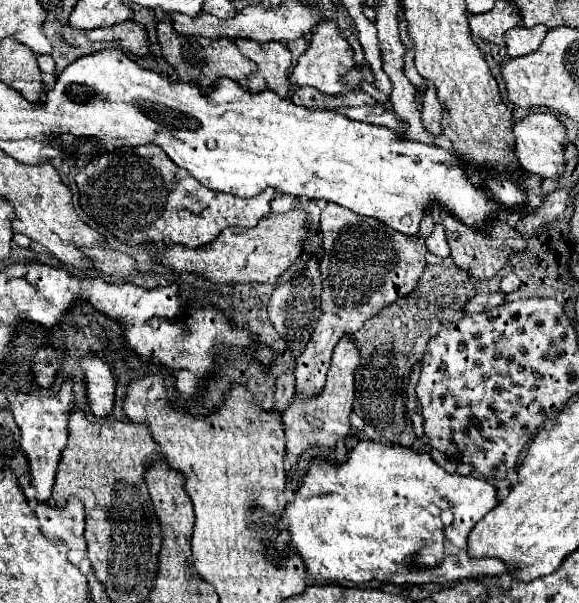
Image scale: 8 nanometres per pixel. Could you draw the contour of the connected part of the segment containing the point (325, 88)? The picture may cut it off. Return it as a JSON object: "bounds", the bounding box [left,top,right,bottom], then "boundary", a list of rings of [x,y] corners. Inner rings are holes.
{"bounds":[293,20,353,94],"boundary":[[[323,20],[319,24],[317,32],[313,34],[309,48],[299,56],[297,66],[293,68],[293,82],[297,86],[315,86],[323,94],[343,94],[347,88],[341,84],[341,76],[353,68],[353,48],[351,44],[341,36],[339,26],[333,20]]]}

